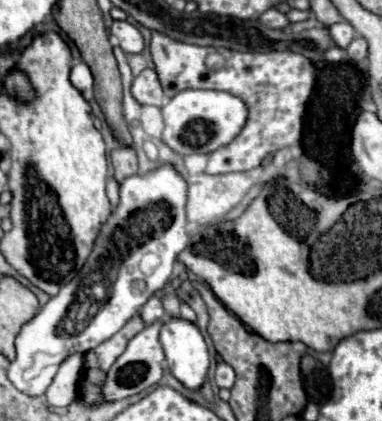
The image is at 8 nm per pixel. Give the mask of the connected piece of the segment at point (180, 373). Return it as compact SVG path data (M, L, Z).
M168 319L160 341L172 375L188 389L200 391L208 379L208 349L198 327L186 319Z

